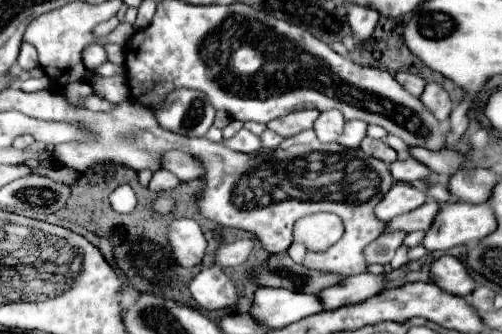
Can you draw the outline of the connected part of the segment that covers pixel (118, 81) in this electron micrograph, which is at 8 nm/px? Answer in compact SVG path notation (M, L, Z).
M117 74L117 76L111 76L111 78L97 76L91 82L91 88L93 88L93 94L95 96L99 96L99 98L103 98L107 102L113 102L113 104L119 104L119 102L129 100L127 78L123 74Z

